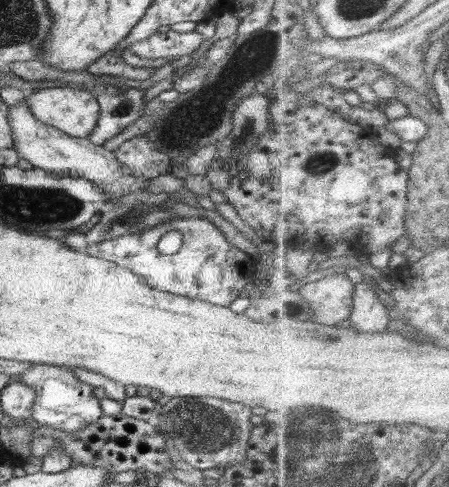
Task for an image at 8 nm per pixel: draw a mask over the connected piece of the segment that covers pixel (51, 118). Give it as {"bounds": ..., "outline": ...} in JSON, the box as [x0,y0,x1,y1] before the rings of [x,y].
{"bounds":[25,87,99,138],"outline":[[[53,87],[36,89],[26,95],[25,101],[30,112],[42,124],[54,127],[73,138],[88,138],[99,119],[99,102],[93,93],[85,89]]]}

